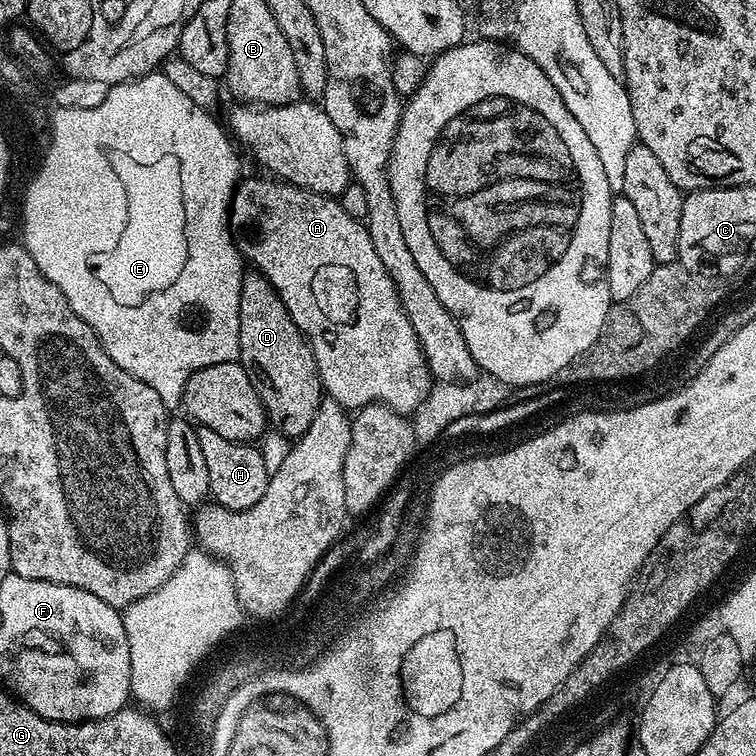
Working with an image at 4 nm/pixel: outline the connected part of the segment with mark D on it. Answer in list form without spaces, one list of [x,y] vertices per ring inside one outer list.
[[[255,270],[245,271],[240,291],[240,359],[238,362],[246,370],[258,398],[264,404],[267,423],[275,431],[289,438],[301,436],[310,426],[322,399],[318,366],[312,347],[308,345],[308,338],[298,330],[290,310],[286,310],[282,298],[278,298],[272,283],[261,272]]]

